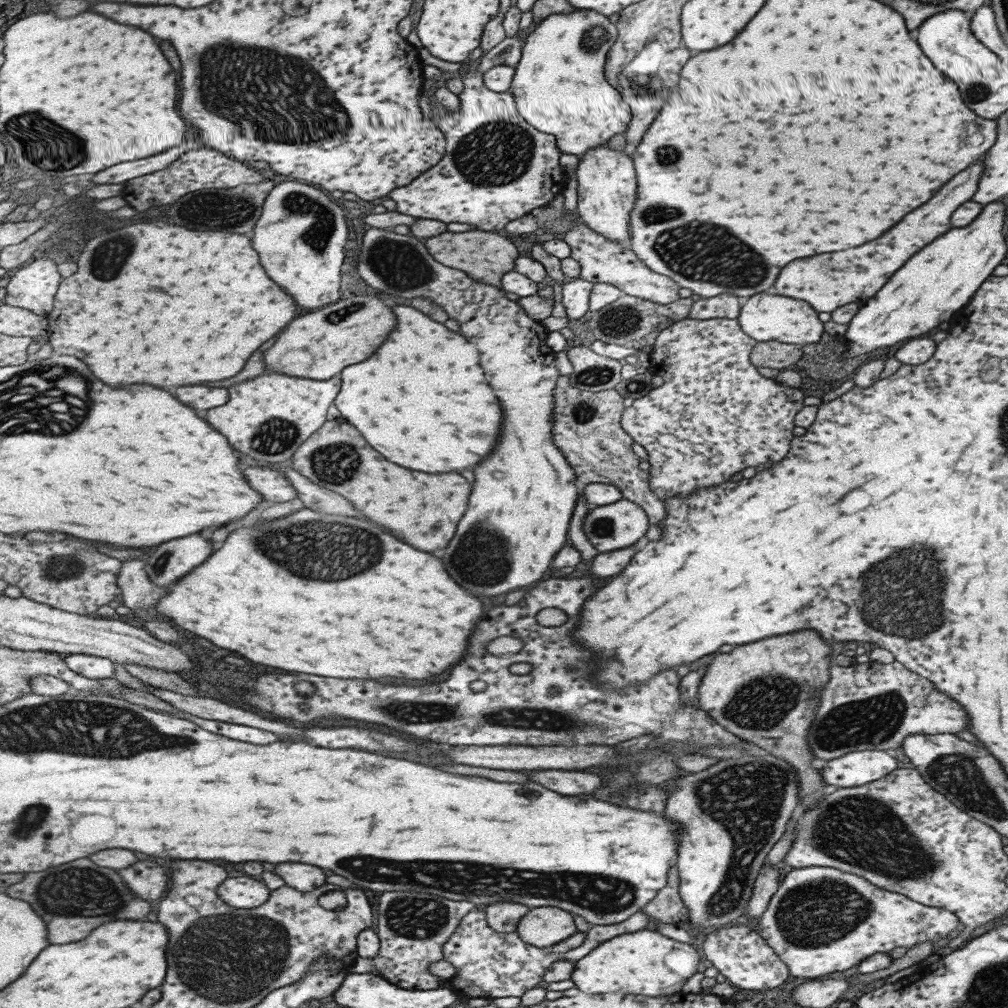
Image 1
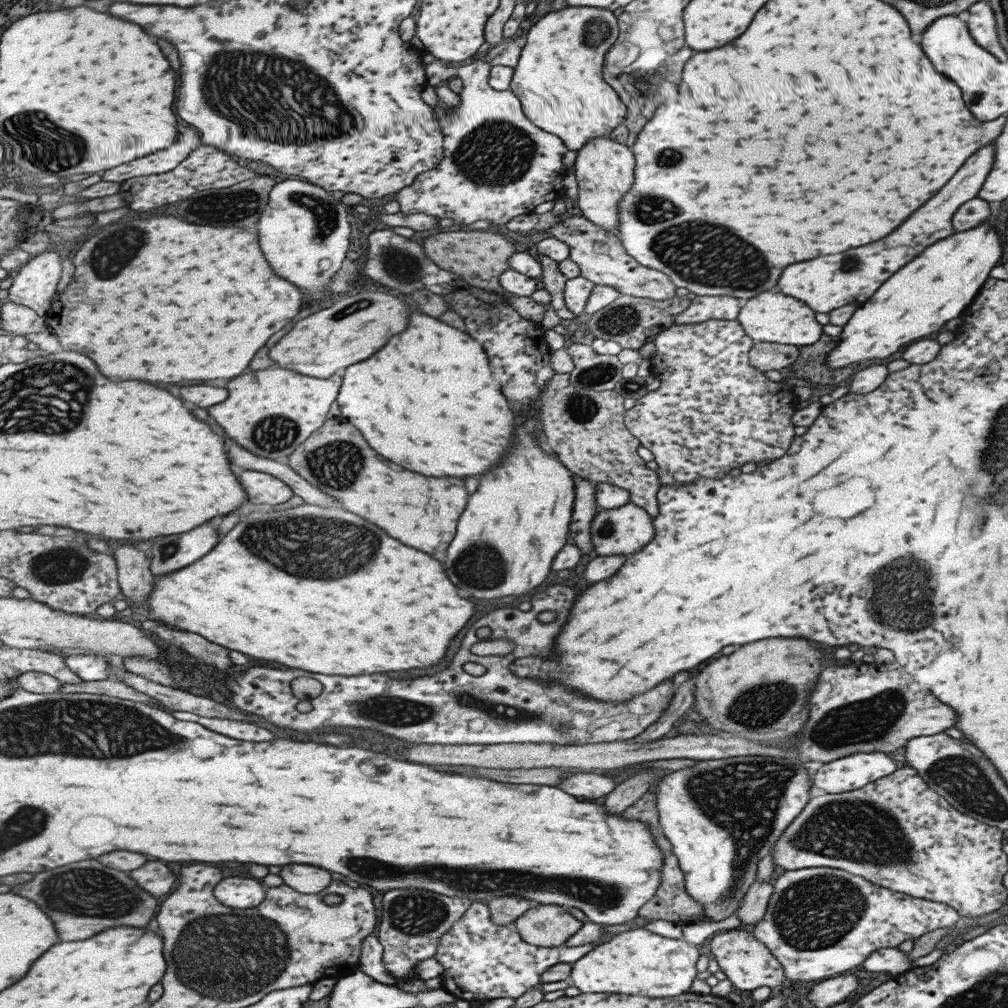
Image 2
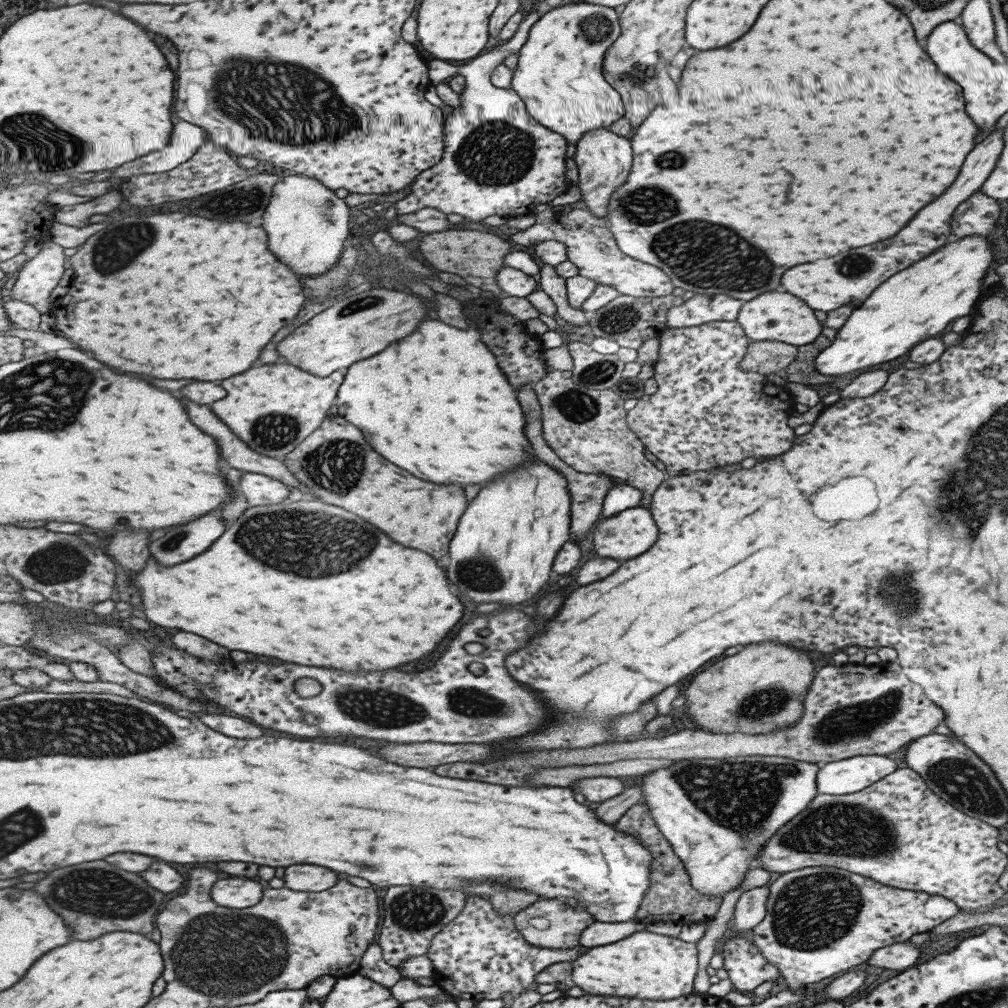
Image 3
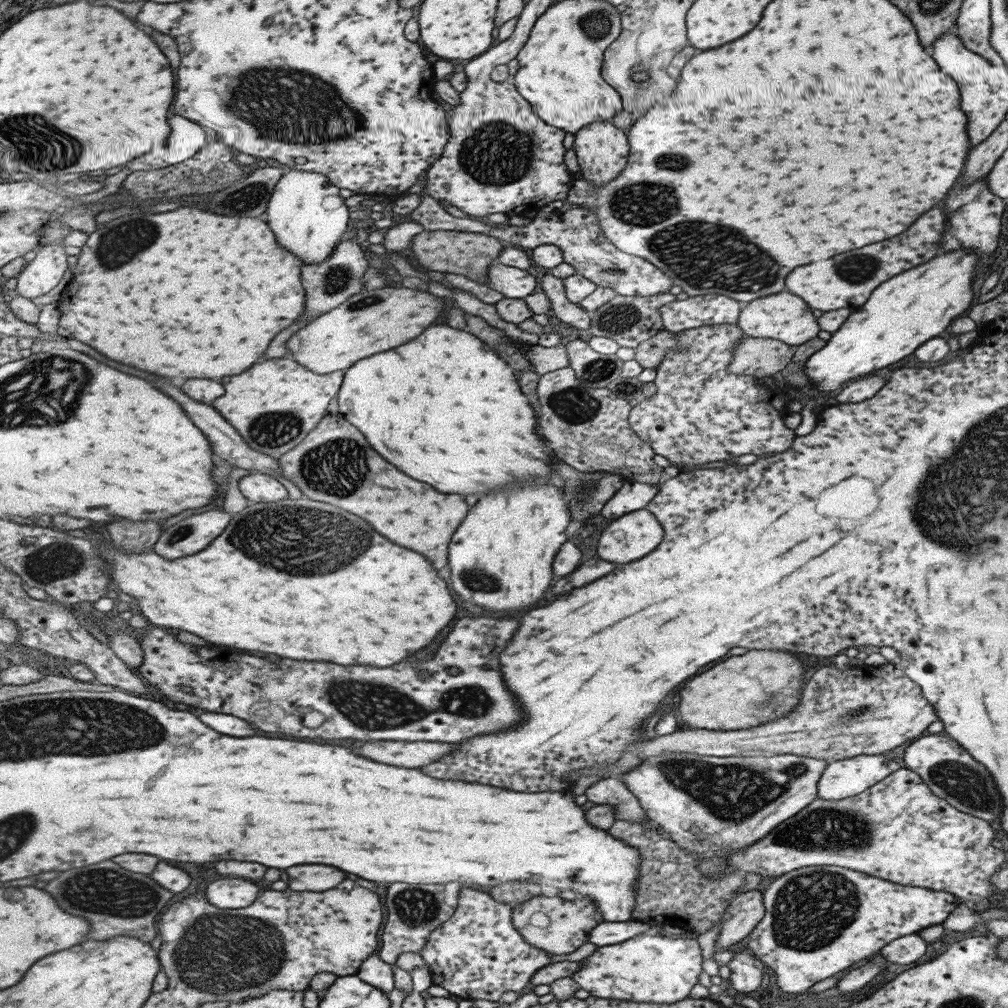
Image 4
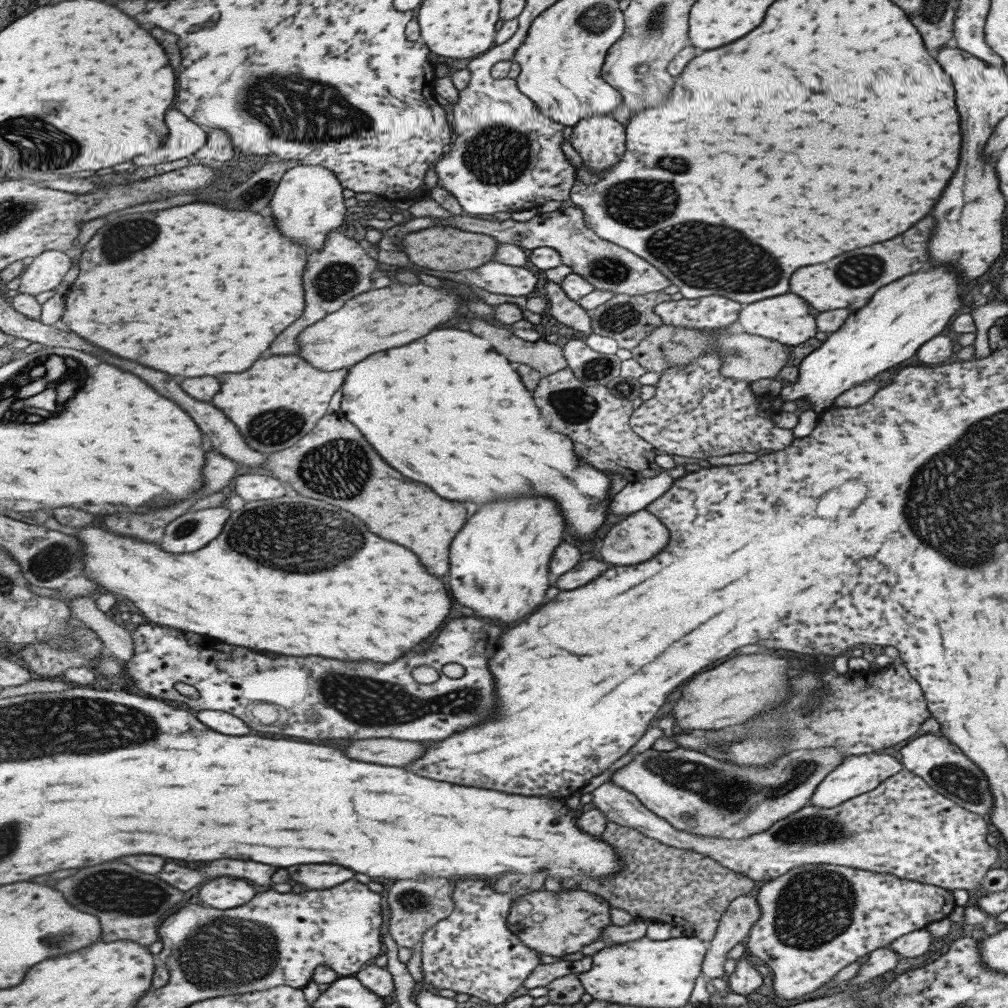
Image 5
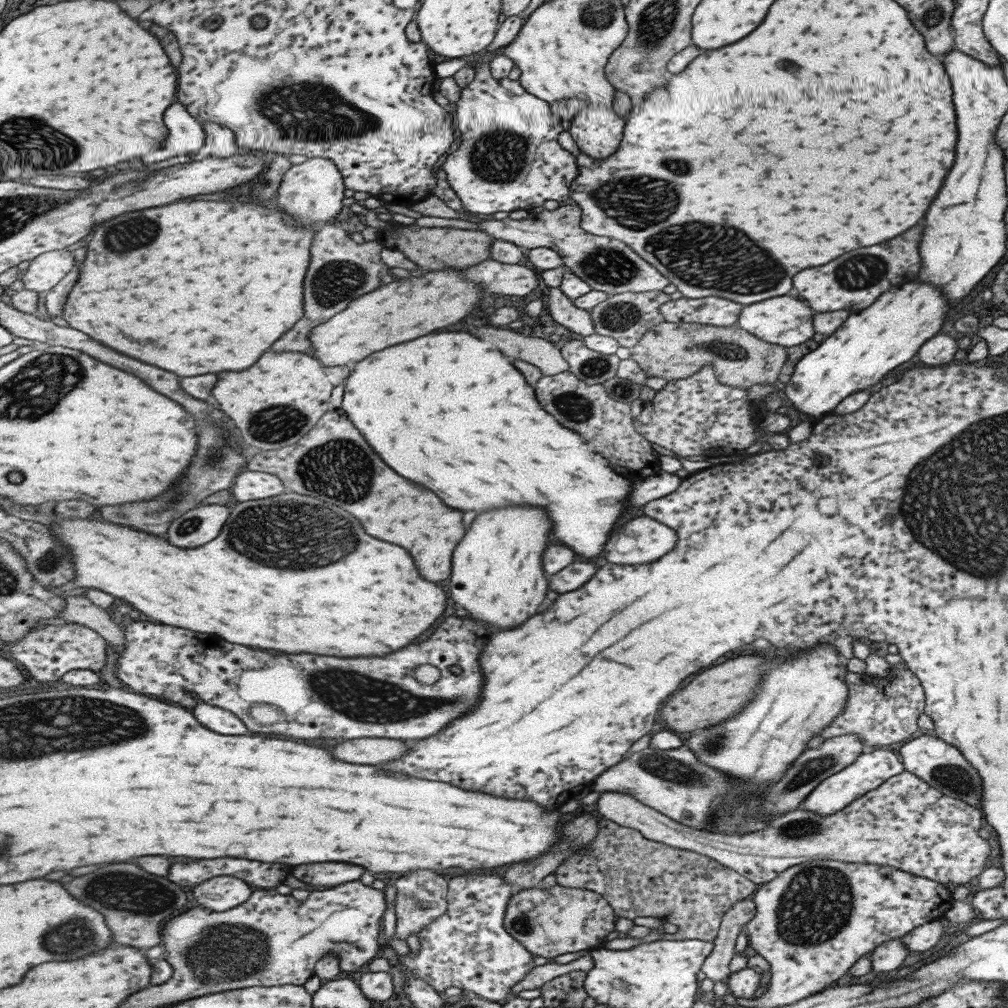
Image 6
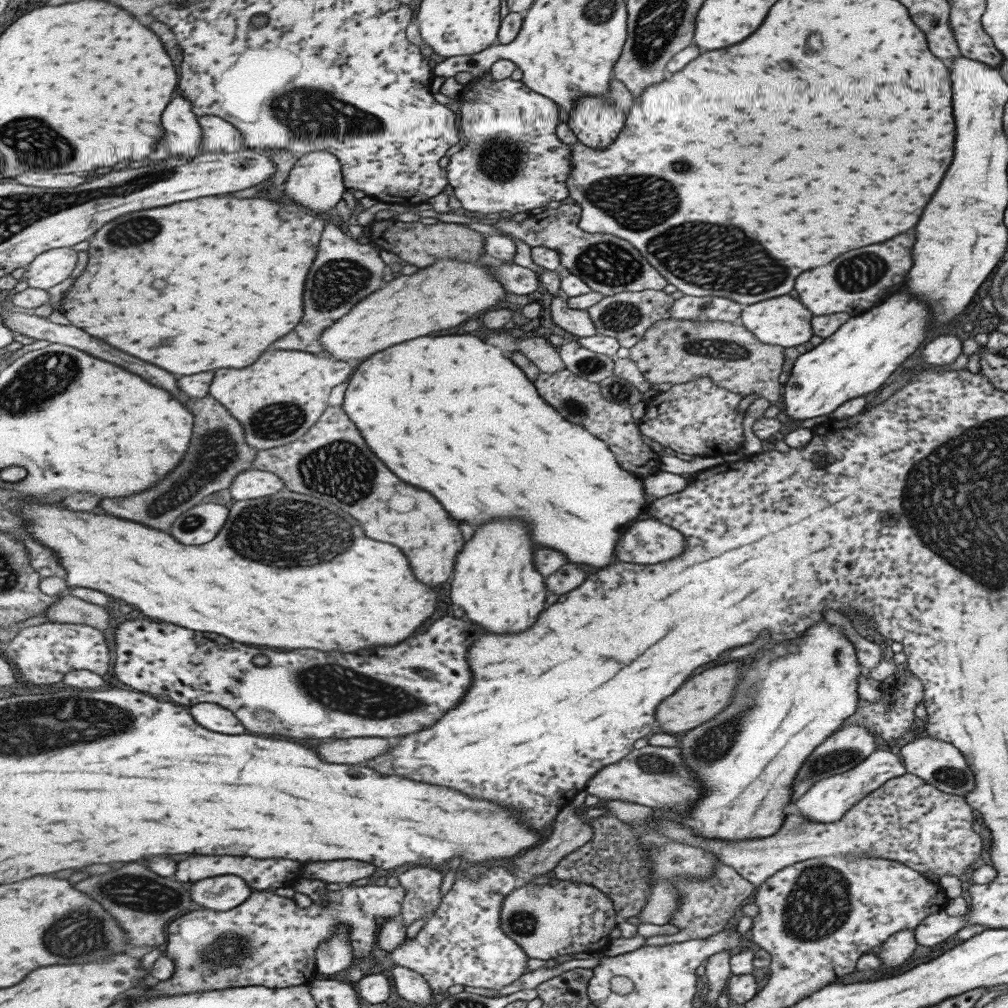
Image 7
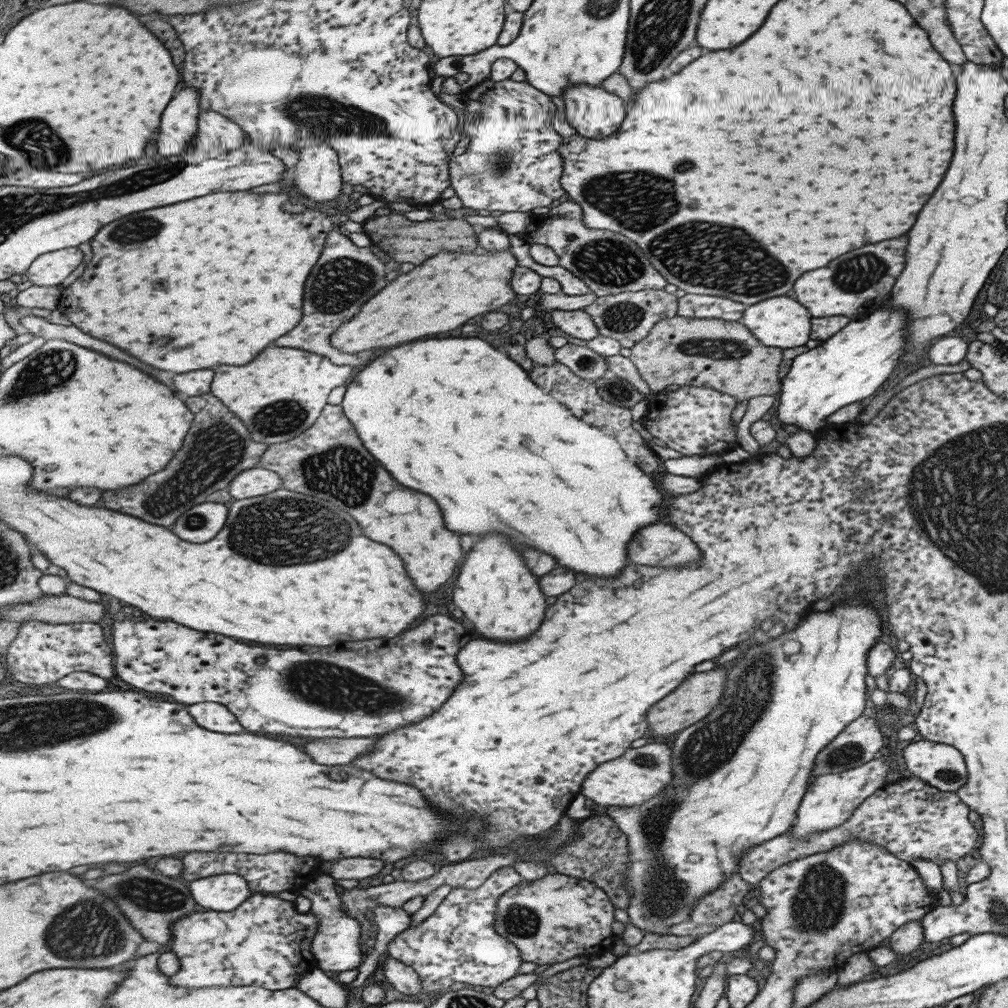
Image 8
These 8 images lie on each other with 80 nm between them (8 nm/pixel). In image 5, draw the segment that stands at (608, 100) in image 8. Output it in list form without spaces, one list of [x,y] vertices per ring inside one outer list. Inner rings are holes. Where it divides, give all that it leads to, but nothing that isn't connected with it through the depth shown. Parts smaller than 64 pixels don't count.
[[[612,114],[585,118],[572,128],[569,141],[596,174],[621,162],[628,148],[626,126]]]

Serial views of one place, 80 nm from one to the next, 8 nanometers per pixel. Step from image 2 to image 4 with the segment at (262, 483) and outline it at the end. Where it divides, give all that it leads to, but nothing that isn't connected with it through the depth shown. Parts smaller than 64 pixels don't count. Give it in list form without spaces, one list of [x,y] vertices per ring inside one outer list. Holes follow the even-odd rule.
[[[251,472],[240,481],[240,490],[251,503],[280,502],[289,496],[287,488],[273,476]]]

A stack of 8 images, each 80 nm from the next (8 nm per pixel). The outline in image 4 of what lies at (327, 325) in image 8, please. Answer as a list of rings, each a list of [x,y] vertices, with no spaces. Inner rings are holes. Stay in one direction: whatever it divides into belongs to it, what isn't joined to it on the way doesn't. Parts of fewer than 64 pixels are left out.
[[[344,240],[338,244],[336,252],[319,266],[303,266],[303,280],[305,280],[305,288],[307,288],[307,314],[301,318],[301,322],[293,324],[293,328],[287,328],[285,332],[281,332],[281,336],[277,336],[277,340],[273,340],[273,348],[265,354],[269,360],[273,358],[283,358],[287,354],[287,340],[303,326],[307,326],[311,320],[315,320],[317,316],[332,311],[340,304],[343,304],[349,296],[359,294],[363,290],[363,282],[361,278],[367,268],[369,268],[369,260],[367,260],[367,250],[357,241]]]

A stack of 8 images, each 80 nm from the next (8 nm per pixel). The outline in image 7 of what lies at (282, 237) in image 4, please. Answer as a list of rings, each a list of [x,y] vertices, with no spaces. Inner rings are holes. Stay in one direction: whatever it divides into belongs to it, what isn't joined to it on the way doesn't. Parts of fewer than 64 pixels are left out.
[[[319,150],[299,156],[297,164],[291,170],[285,183],[284,194],[294,200],[296,204],[313,209],[315,214],[321,214],[321,212],[329,212],[329,209],[334,210],[337,204],[343,200],[343,194],[347,189],[338,155],[326,150]]]

